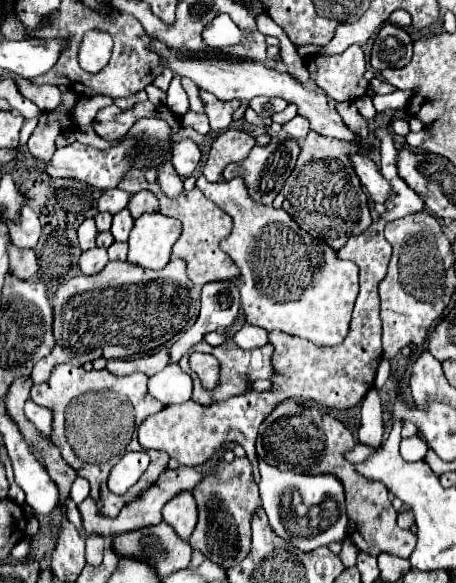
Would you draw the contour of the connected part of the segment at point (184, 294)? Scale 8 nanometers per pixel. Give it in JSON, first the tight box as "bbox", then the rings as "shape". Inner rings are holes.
{"bbox":[32,258,198,384],"shape":[[[180,258],[170,260],[162,270],[148,270],[142,266],[134,266],[132,262],[108,262],[108,266],[94,276],[76,276],[62,284],[54,294],[54,336],[56,346],[50,356],[42,358],[32,370],[32,382],[42,384],[50,378],[52,368],[58,364],[74,364],[82,366],[84,362],[92,362],[100,356],[106,360],[114,358],[130,358],[134,354],[148,354],[172,342],[196,314],[198,306],[198,290],[190,282],[186,274],[186,262]]]}

